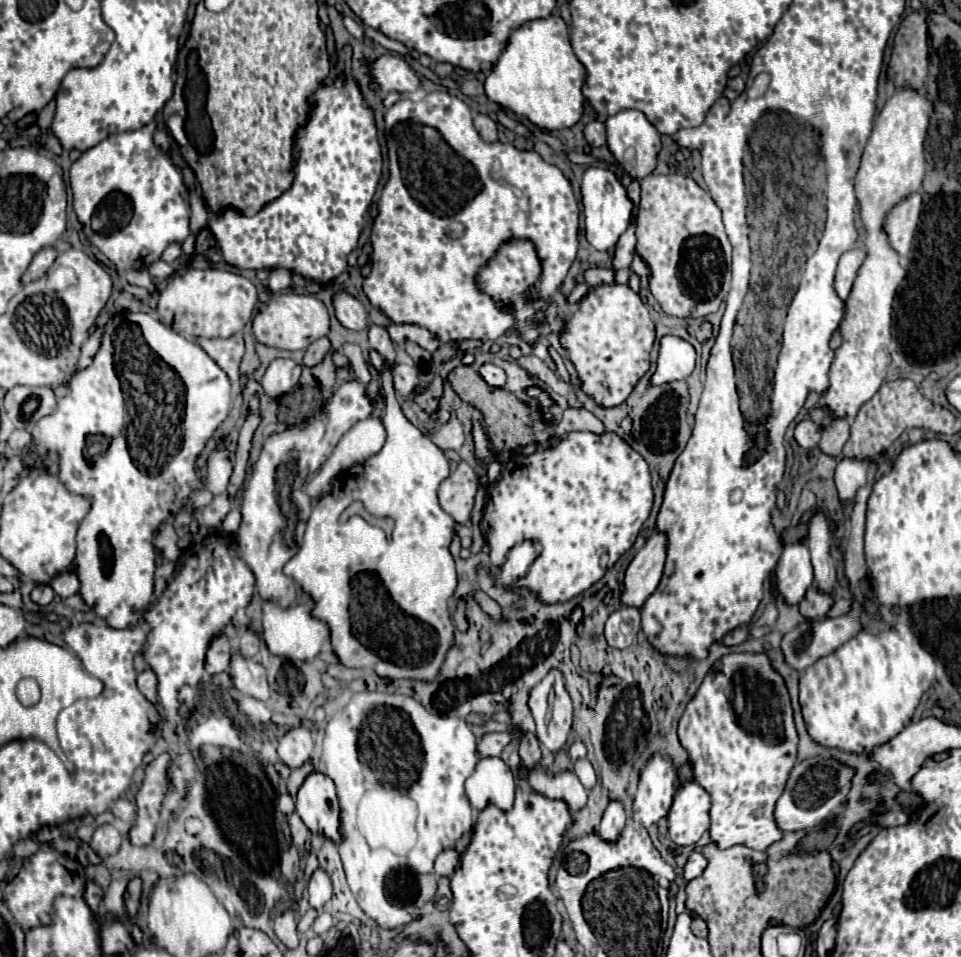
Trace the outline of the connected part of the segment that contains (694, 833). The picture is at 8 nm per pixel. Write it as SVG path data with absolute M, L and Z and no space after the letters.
M685 782L667 814L669 820L669 838L677 846L695 844L703 832L709 830L709 808L711 798L697 782Z

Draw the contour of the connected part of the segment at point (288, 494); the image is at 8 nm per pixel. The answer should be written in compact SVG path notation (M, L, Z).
M351 378L335 386L331 400L325 402L321 410L307 420L305 426L291 426L283 432L271 434L265 440L259 460L253 464L253 472L243 486L243 522L237 530L241 558L255 574L255 586L263 600L277 602L283 608L291 606L297 600L297 584L293 578L283 574L283 566L299 552L299 546L303 544L305 524L313 510L311 496L303 492L303 484L307 480L305 476L317 472L335 450L341 436L355 422L369 418L373 410L375 406L367 396L367 386L361 380Z

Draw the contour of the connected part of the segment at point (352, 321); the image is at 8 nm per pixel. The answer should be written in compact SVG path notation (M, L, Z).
M337 292L335 298L333 298L333 304L335 304L335 314L337 314L337 320L349 328L349 330L355 330L355 332L361 332L361 330L367 330L369 326L369 316L367 316L367 310L363 308L363 304L353 298L351 294L347 292Z

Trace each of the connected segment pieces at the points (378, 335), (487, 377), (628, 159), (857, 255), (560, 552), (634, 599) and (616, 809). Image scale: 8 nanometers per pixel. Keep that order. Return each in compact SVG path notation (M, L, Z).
M371 324L367 332L369 332L369 344L371 344L371 348L377 350L383 356L385 364L389 364L393 368L395 366L395 348L393 348L393 340L387 334L387 330L381 328L381 326Z
M483 364L483 366L479 368L479 374L481 374L481 378L483 378L489 386L501 388L501 386L505 384L505 372L503 372L499 366L495 366L495 364Z
M621 110L613 116L609 116L605 126L607 126L607 146L609 146L611 154L615 156L615 160L619 162L619 166L637 180L651 174L655 168L655 162L657 162L657 152L661 148L661 140L659 140L659 132L645 118L645 114L639 110Z
M849 250L841 256L839 260L839 268L837 268L837 276L835 276L835 290L839 294L841 300L847 300L851 294L851 286L855 282L855 274L859 272L859 266L863 264L863 260L867 258L865 250Z
M571 432L555 446L537 450L529 456L515 454L501 468L501 478L489 486L481 530L491 548L491 564L501 566L511 546L531 538L537 542L539 556L531 564L519 586L527 586L539 594L545 604L565 602L585 592L633 546L643 522L653 506L653 488L647 462L617 434L603 436L591 432Z
M655 532L647 538L645 546L637 552L633 562L625 572L621 604L641 608L647 598L657 590L663 566L667 558L667 536L663 532Z
M611 800L603 818L601 818L601 826L599 826L599 836L603 840L617 840L617 836L621 834L623 826L627 822L627 814L625 814L625 806L619 800Z

